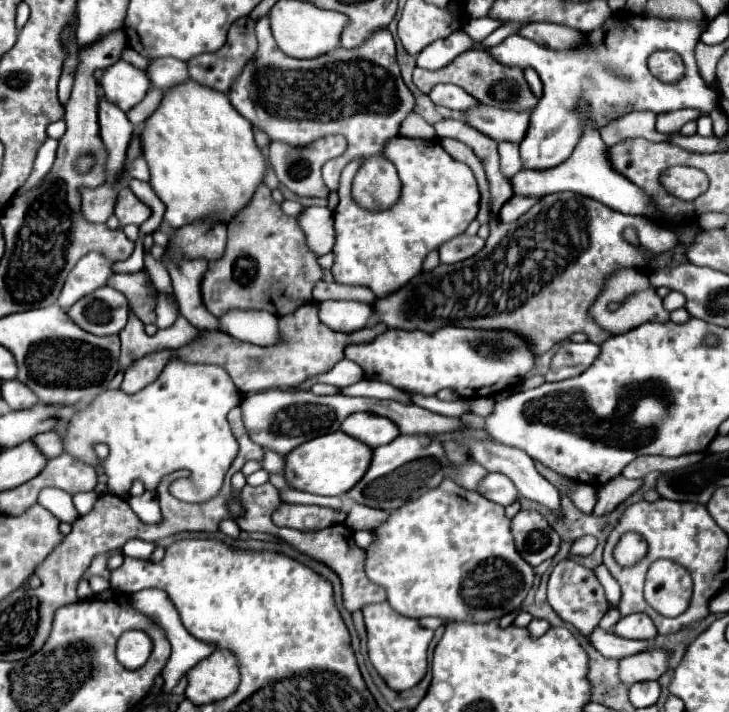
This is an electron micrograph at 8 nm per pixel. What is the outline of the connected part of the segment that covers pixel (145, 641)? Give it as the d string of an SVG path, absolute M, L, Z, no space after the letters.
M127 631L117 643L117 660L127 669L142 667L151 655L151 639L143 631Z

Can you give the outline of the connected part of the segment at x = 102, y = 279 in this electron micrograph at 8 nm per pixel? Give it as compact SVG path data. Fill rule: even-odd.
M91 251L79 259L79 263L71 269L65 279L65 285L59 293L59 307L69 309L81 297L105 287L109 277L113 275L113 261L107 259L101 251Z

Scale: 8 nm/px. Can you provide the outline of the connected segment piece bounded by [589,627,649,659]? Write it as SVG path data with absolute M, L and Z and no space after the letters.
M595 627L593 633L589 635L589 641L593 641L593 647L601 651L605 657L613 659L623 659L627 655L641 653L649 647L647 641L633 641L633 639L623 639L615 635L613 631L605 631L601 627Z

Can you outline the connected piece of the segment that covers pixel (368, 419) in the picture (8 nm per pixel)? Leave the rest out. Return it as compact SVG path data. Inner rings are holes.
M369 413L349 415L341 425L341 429L373 449L391 443L401 433L391 419L381 415L369 415Z

